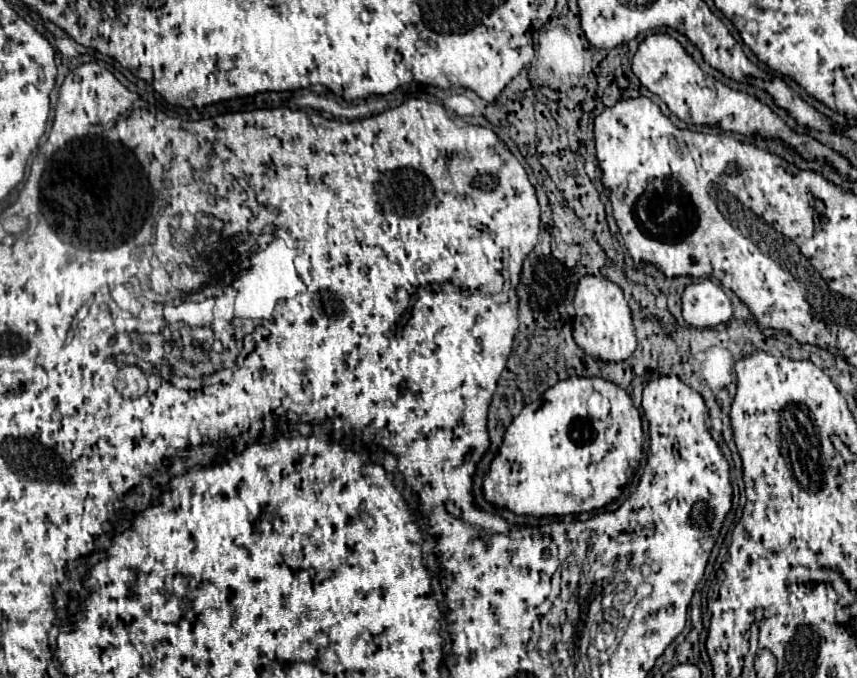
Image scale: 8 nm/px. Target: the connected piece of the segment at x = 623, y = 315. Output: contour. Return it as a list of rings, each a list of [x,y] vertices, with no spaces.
[[[585,275],[579,279],[573,307],[573,339],[587,355],[601,361],[625,361],[635,351],[635,327],[631,309],[619,285],[605,277]]]

